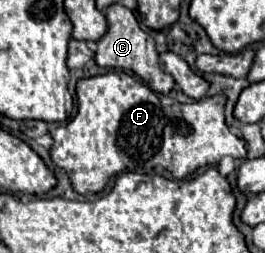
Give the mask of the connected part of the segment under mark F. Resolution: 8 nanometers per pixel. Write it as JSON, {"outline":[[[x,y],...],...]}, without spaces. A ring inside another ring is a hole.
{"outline":[[[113,71],[113,73],[81,79],[77,83],[79,111],[77,111],[75,119],[71,119],[65,127],[51,129],[51,139],[53,139],[51,161],[69,175],[71,185],[77,193],[87,195],[87,193],[99,193],[107,185],[111,175],[119,175],[123,171],[149,173],[151,169],[161,165],[167,171],[171,171],[171,175],[175,179],[183,179],[199,167],[219,163],[219,159],[225,155],[245,159],[245,153],[247,153],[245,143],[227,131],[225,113],[223,113],[225,101],[227,99],[223,95],[213,95],[213,97],[205,97],[205,99],[199,99],[193,103],[169,105],[169,107],[165,107],[165,113],[163,113],[159,95],[155,95],[143,81],[139,81],[137,77],[133,77],[129,73]],[[101,165],[105,165],[103,167],[105,175],[101,175],[101,171],[97,171],[97,167],[101,167]]]}

